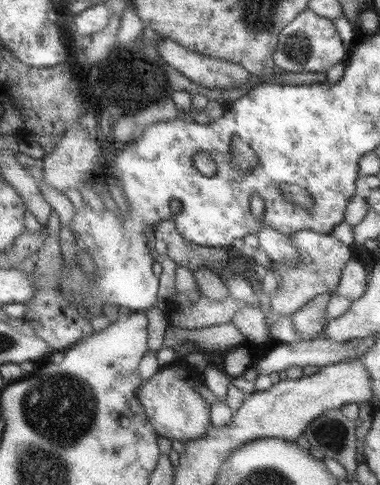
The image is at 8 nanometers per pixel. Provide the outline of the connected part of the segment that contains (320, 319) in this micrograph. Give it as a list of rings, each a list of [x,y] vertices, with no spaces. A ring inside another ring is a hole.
[[[328,293],[319,294],[292,314],[294,330],[301,341],[315,339],[322,333],[322,328],[326,326],[326,306],[330,296]]]

